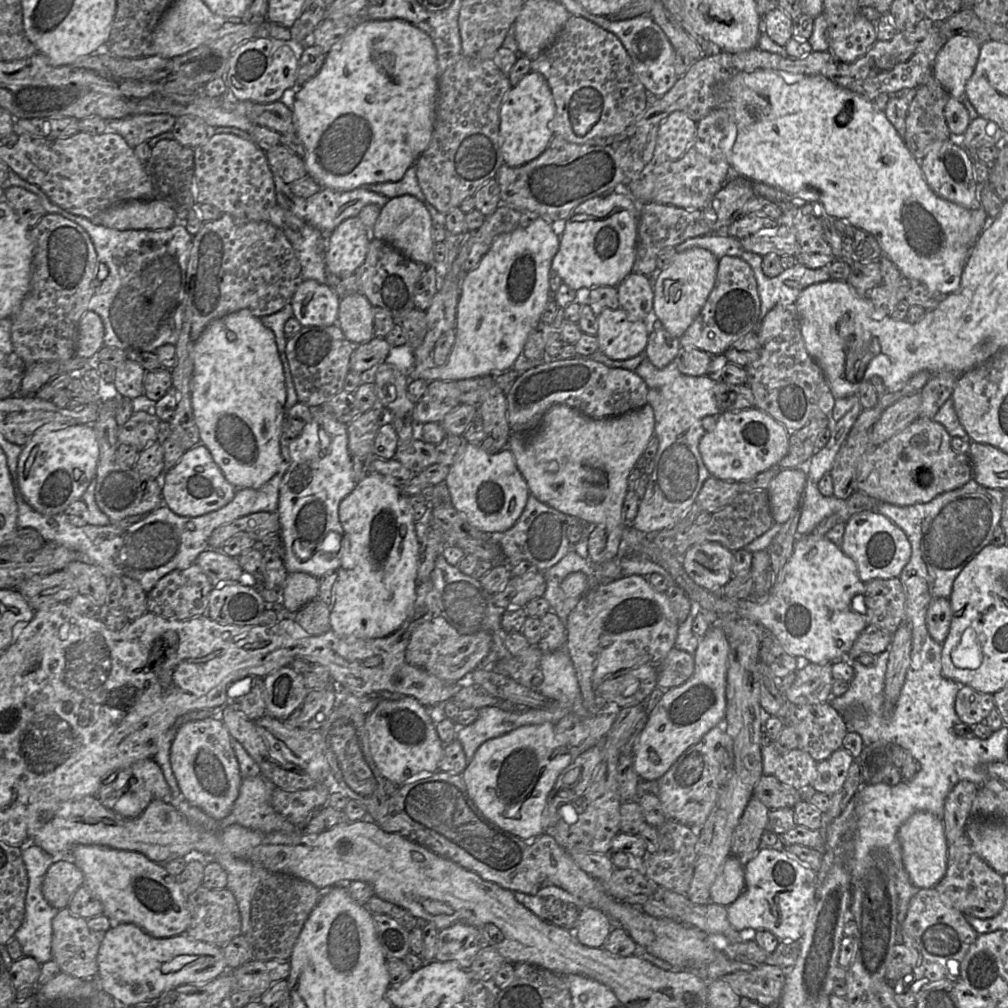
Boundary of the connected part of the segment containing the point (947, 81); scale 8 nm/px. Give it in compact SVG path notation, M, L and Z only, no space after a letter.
M965 35L946 41L936 55L933 77L947 90L950 97L965 95L965 86L978 61L980 45Z

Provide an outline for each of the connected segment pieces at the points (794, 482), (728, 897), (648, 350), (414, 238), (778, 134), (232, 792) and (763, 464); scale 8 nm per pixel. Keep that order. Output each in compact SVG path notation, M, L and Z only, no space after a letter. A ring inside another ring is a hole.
M801 468L781 470L767 488L769 505L775 523L783 525L800 507L807 474Z
M729 856L711 887L710 901L728 907L741 895L745 886L744 866L734 857Z
M661 328L649 334L644 353L656 368L662 369L674 360L679 348L680 339Z
M402 195L390 198L381 208L373 226L372 237L389 243L402 255L414 262L431 266L435 263L432 226L432 218L424 204L414 196Z
M773 69L737 73L719 89L719 97L721 102L724 103L716 107L726 108L731 120L736 125L736 139L730 154L730 166L740 176L746 177L752 182L761 182L778 188L795 200L817 202L822 205L828 215L846 220L855 228L870 233L878 241L883 254L895 264L902 276L909 282L922 284L941 296L955 293L959 289L962 273L970 253L991 218L982 206L970 210L938 196L926 182L920 162L912 156L896 128L887 119L884 111L877 110L872 101L837 85L822 75L795 74Z
M221 715L181 725L171 745L170 763L182 798L216 820L224 819L231 812L239 794L242 776L230 733Z
M757 408L721 413L713 430L699 442L699 452L710 476L742 482L777 465L788 452L789 435L783 425Z

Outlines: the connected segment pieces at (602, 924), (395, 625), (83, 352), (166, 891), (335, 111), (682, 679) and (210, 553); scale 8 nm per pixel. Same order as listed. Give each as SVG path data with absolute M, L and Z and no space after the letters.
M598 908L579 909L579 916L573 930L575 936L586 946L602 947L614 927L613 921Z
M369 472L339 504L343 537L330 626L341 638L387 637L399 629L415 601L420 543L408 497L381 474Z
M86 311L80 319L76 344L76 356L90 358L104 346L104 324L100 316Z
M77 844L71 850L72 862L82 871L84 884L104 906L104 915L112 923L133 923L156 938L168 938L186 933L190 924L188 895L184 894L175 876L144 854L99 845Z
M368 20L349 31L326 54L320 71L297 92L292 107L295 133L305 148L307 174L321 188L335 191L400 181L431 141L438 80L436 47L426 32L409 22Z
M673 647L657 665L657 686L670 689L685 683L694 672L694 658L688 652Z
M213 548L204 550L194 564L204 571L214 587L224 582L238 582L244 574L238 558Z

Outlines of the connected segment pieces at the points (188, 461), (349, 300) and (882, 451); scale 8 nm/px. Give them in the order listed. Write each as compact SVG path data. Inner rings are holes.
M201 442L185 451L179 462L162 478L163 505L180 516L198 517L218 510L233 499L236 491L237 488L226 480L210 451Z
M359 291L340 299L337 324L355 346L369 342L374 335L373 305Z
M918 418L862 458L856 478L856 492L864 493L882 503L910 506L930 502L942 493L961 488L973 479L971 459L968 453L956 452L951 446L951 439L945 427L934 419Z

